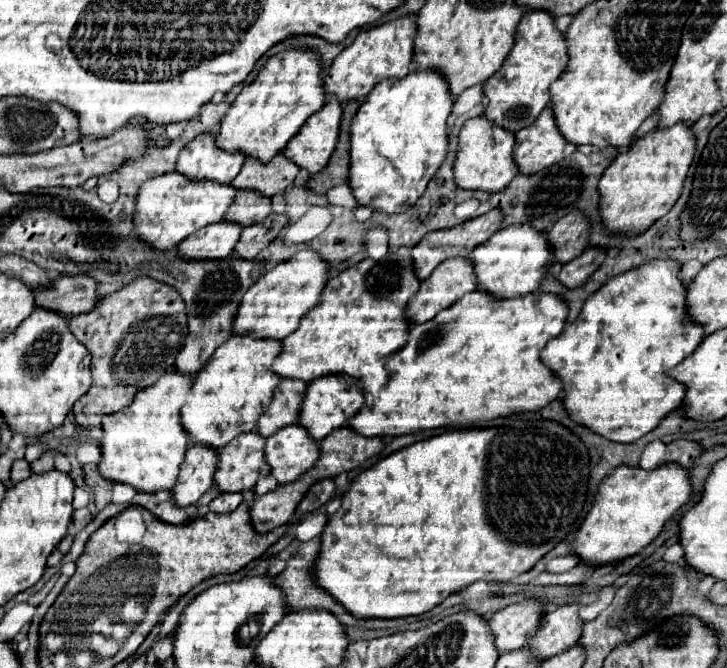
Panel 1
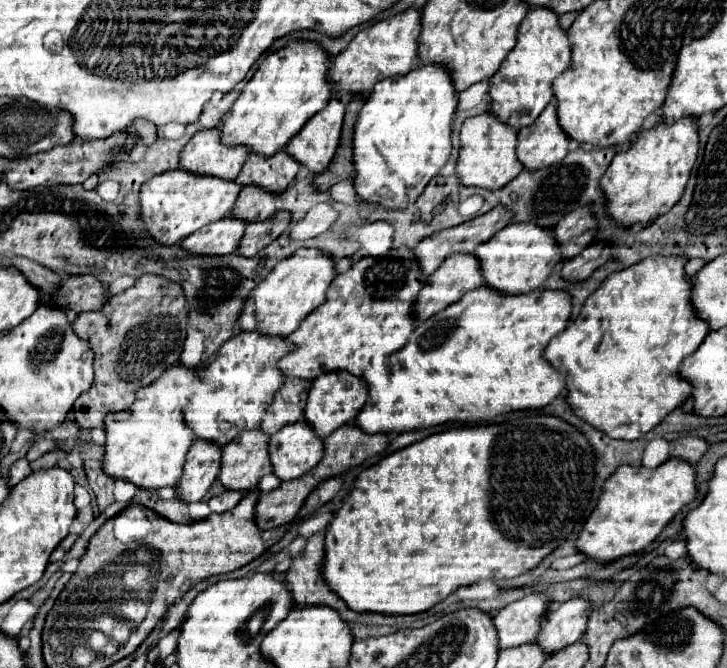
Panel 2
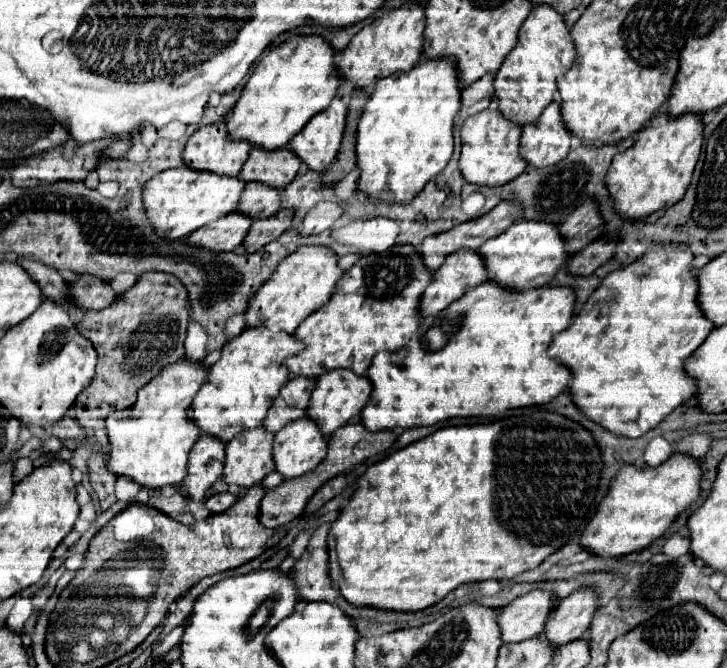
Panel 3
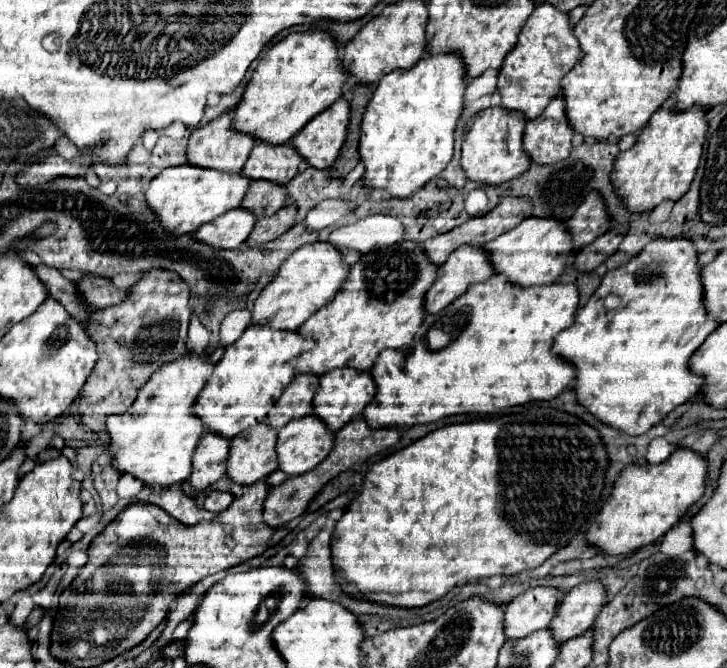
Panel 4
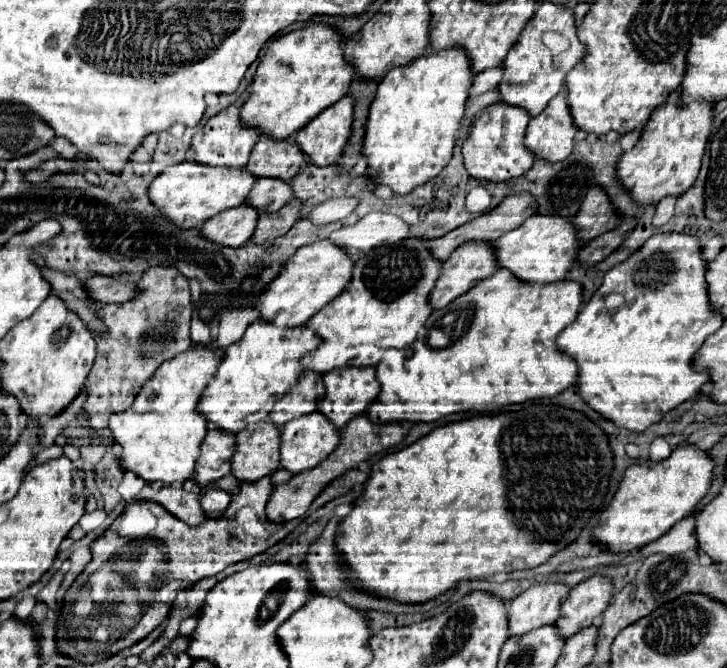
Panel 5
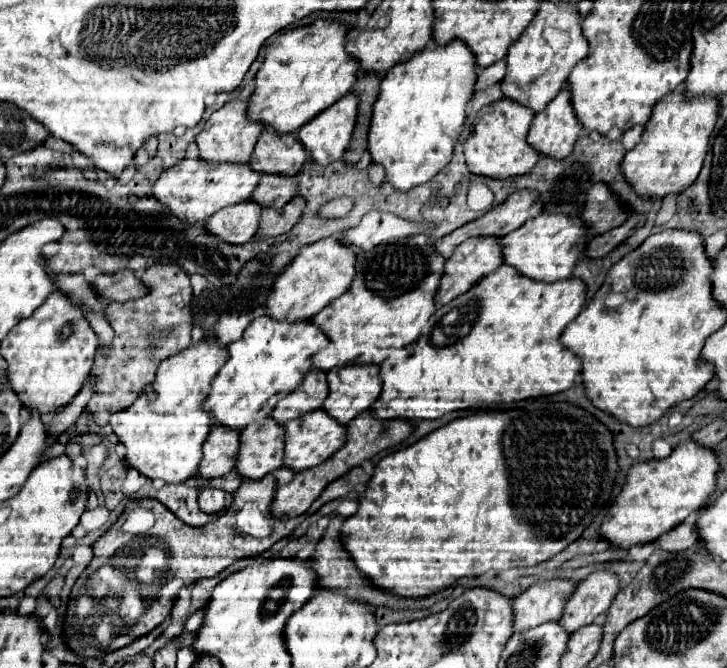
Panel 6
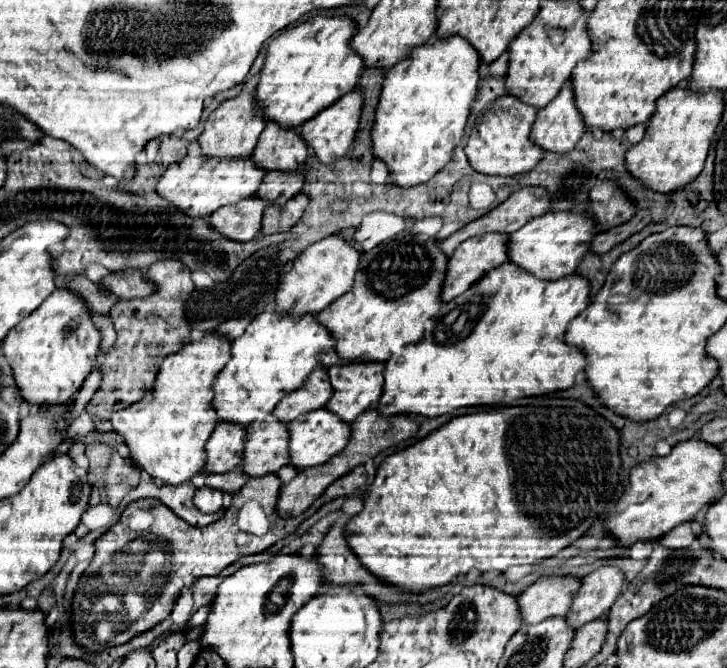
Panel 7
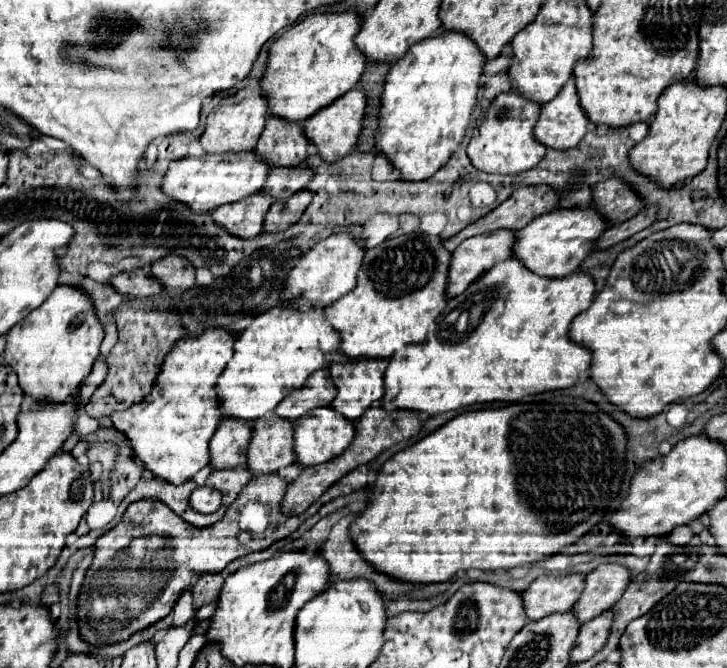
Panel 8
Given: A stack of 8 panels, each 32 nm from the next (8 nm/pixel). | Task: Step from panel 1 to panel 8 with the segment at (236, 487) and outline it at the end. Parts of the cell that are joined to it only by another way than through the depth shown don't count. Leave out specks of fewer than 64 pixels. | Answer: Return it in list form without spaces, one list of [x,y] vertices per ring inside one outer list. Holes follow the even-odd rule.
[[[276,414],[252,422],[246,458],[246,466],[254,476],[278,472],[280,468],[294,464],[292,422],[276,418]]]

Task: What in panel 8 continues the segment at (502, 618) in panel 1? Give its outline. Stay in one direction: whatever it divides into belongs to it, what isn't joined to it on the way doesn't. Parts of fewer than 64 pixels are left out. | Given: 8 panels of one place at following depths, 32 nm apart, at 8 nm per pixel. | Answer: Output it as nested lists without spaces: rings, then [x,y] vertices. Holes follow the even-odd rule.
[[[542,574],[522,594],[528,622],[572,610],[584,588],[584,574]]]

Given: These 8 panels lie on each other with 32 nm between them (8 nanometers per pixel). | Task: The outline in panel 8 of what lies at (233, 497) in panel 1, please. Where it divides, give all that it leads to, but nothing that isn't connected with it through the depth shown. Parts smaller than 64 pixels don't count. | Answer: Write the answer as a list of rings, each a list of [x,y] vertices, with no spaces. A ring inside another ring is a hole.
[[[202,486],[202,488],[196,488],[190,496],[190,504],[196,512],[202,512],[202,514],[212,514],[216,512],[220,506],[222,506],[222,494],[208,488],[208,486]]]

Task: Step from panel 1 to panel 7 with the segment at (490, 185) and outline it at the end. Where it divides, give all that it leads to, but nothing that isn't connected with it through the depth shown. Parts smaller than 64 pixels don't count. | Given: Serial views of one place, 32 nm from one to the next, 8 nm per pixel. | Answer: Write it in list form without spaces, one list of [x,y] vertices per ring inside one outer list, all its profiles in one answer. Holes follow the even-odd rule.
[[[508,94],[488,104],[482,120],[476,126],[476,132],[472,134],[472,138],[468,138],[468,144],[464,146],[472,170],[490,176],[516,176],[530,172],[544,156],[544,152],[540,152],[540,148],[530,142],[530,128],[534,124],[534,118],[536,108],[530,108],[528,104]]]

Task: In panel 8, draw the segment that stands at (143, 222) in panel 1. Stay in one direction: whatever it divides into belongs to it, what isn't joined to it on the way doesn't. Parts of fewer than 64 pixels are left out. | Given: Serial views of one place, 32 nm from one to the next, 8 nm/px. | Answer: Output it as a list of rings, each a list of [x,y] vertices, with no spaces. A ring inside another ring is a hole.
[[[240,152],[240,154],[226,154],[226,156],[202,156],[202,158],[182,158],[168,166],[168,172],[160,184],[160,190],[170,198],[176,200],[192,212],[212,212],[218,206],[232,204],[250,196],[252,192],[260,192],[262,184],[266,182],[270,166],[256,158],[256,152]]]

